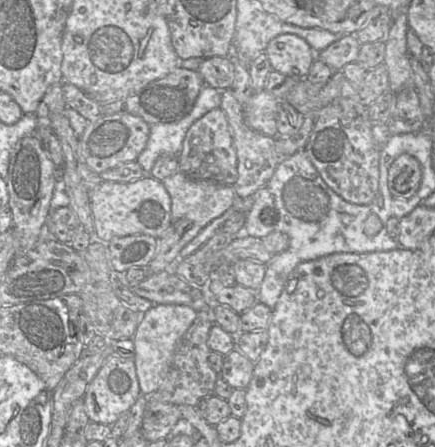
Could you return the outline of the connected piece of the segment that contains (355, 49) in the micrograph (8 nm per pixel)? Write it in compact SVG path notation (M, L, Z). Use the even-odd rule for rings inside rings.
M344 35L326 49L316 54L316 59L326 64L333 72L357 60L361 43L355 35Z

